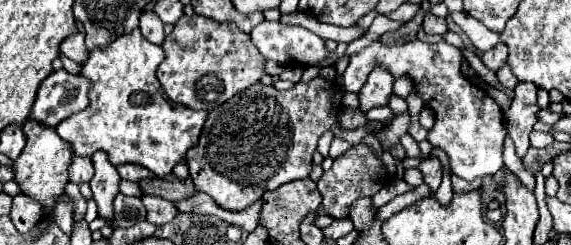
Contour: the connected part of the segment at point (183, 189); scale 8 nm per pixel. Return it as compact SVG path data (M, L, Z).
M167 174L165 178L149 178L149 180L141 180L139 182L141 192L143 194L153 194L153 196L161 196L165 200L177 202L183 200L187 196L191 196L195 192L195 186L191 180L177 180L173 174Z

